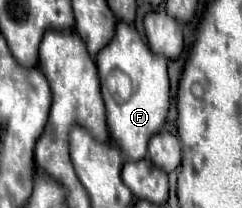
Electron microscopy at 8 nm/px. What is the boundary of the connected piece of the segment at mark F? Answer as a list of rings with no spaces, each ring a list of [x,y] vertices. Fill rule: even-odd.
[[[119,20],[115,24],[113,38],[97,54],[97,68],[99,68],[99,80],[101,80],[105,112],[107,112],[107,128],[111,138],[115,140],[115,144],[119,144],[127,160],[145,158],[149,138],[161,130],[169,112],[171,94],[169,94],[169,78],[167,78],[167,60],[163,56],[157,56],[149,48],[149,44],[137,32],[135,24]],[[113,70],[121,70],[133,82],[133,94],[123,102],[117,102],[105,84],[107,76]]]

